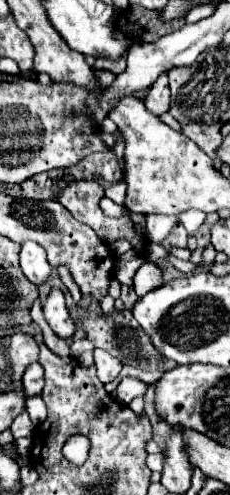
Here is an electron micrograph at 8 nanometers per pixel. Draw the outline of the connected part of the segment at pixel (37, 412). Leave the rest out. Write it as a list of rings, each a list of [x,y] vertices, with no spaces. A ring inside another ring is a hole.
[[[39,394],[39,396],[31,396],[31,398],[27,398],[27,412],[29,412],[29,416],[31,416],[31,422],[37,426],[37,424],[41,424],[43,420],[45,420],[45,402],[43,402],[43,396]]]

